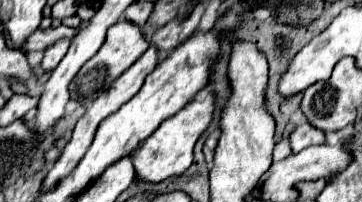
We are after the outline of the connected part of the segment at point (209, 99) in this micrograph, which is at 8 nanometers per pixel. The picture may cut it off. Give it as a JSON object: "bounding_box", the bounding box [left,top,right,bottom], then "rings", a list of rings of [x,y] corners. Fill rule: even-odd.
{"bounding_box":[134,89,216,183],"rings":[[[206,89],[200,95],[196,95],[182,111],[162,121],[162,125],[134,153],[134,167],[138,179],[156,183],[166,177],[182,175],[192,165],[192,149],[200,139],[200,135],[210,127],[214,111],[216,111],[216,93],[212,89]]]}

